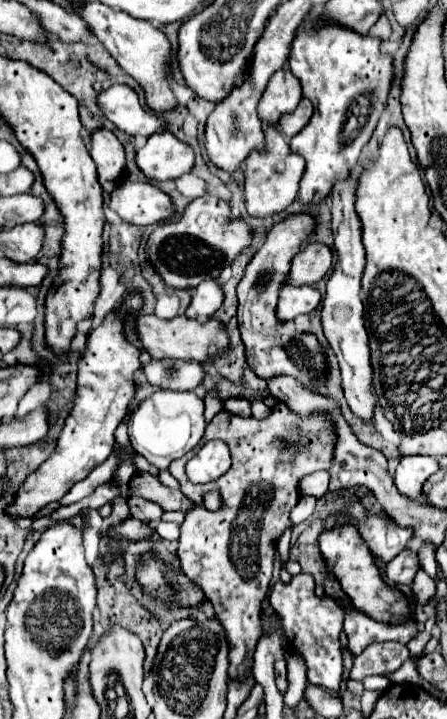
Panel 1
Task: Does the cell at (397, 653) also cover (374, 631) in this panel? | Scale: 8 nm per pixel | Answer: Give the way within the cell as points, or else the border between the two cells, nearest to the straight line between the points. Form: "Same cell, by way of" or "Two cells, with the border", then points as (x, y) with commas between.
Two cells, with the border (354, 656), (358, 656), (369, 644), (374, 644), (375, 642), (395, 641), (407, 645)

